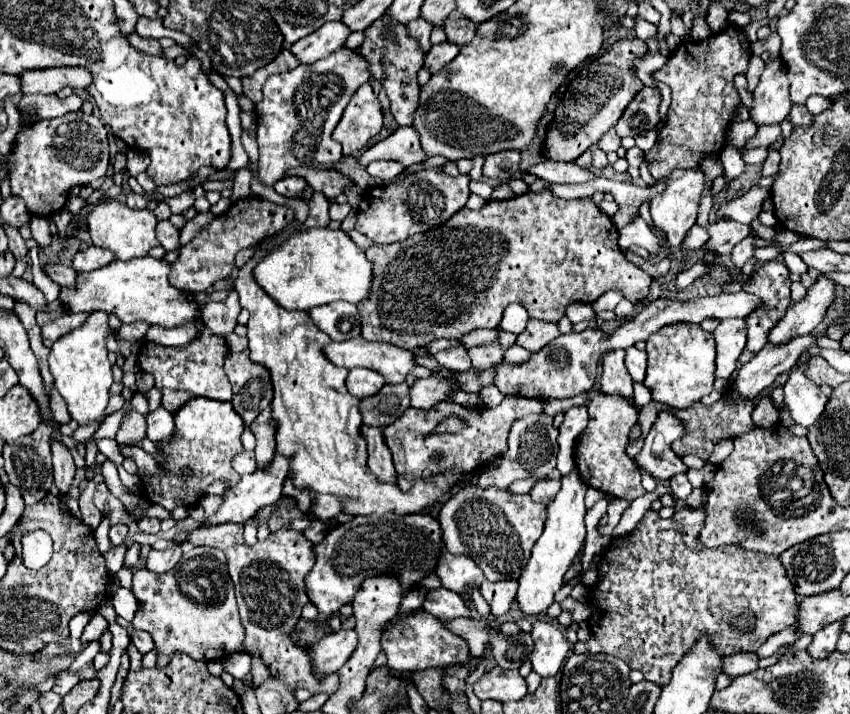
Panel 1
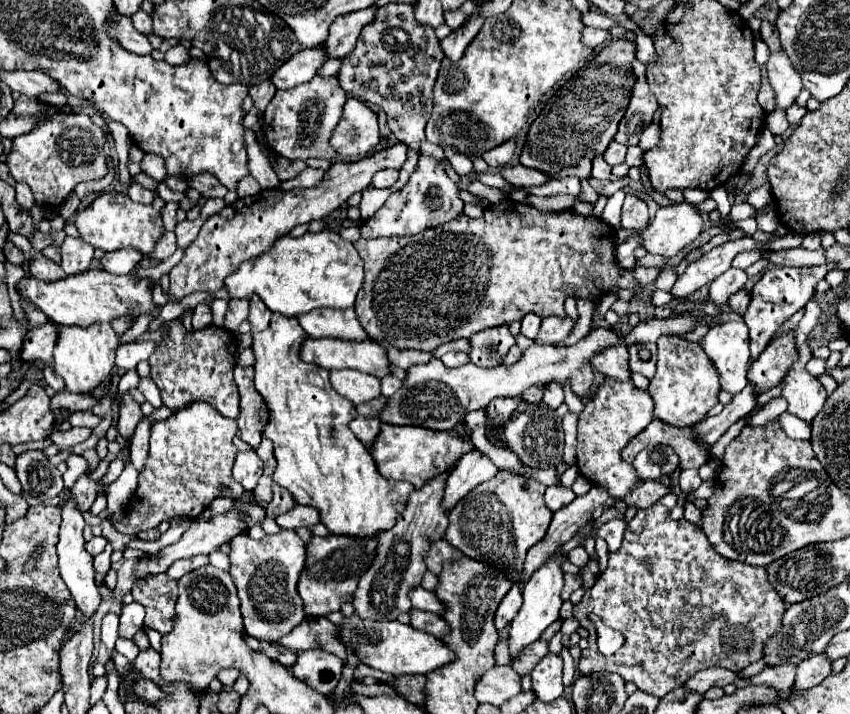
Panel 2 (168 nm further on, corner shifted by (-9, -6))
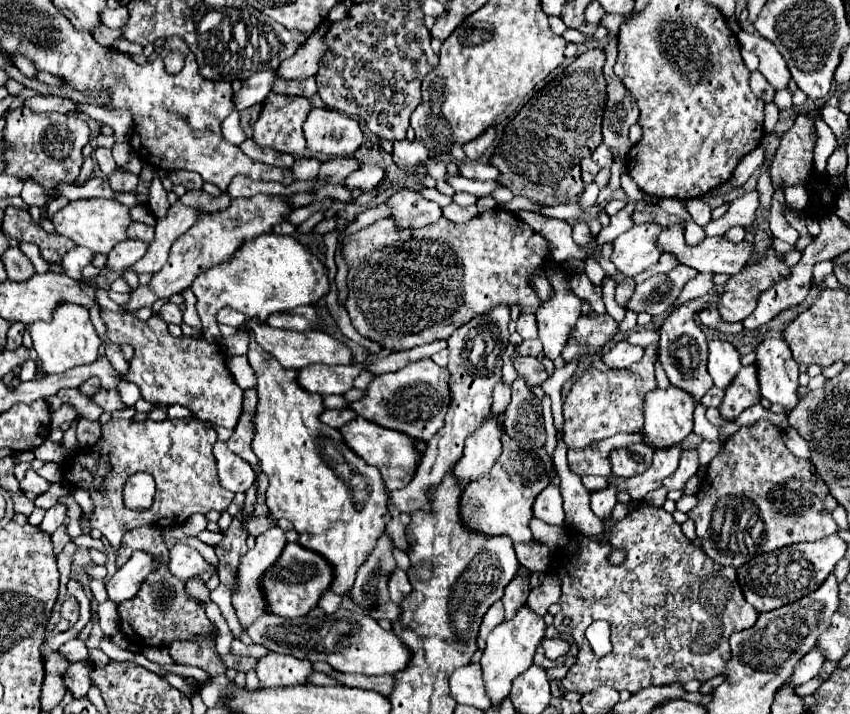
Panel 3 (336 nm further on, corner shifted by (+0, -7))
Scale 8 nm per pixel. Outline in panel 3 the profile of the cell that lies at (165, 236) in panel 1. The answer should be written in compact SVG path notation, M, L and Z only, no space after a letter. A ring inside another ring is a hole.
M131 223L129 229L127 229L127 235L131 239L143 239L145 243L151 243L153 237L155 237L155 229L151 225L145 225L145 223Z

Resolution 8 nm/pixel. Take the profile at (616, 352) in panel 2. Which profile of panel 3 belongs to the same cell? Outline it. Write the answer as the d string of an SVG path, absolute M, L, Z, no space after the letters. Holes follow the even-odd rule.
M591 313L589 317L579 317L563 349L563 359L573 361L573 359L601 355L605 349L605 343L611 341L617 335L617 331L619 331L619 323L609 315Z

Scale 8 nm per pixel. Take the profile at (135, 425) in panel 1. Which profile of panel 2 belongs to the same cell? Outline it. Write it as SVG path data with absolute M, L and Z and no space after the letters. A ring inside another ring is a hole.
M122 392L120 414L118 414L118 430L120 430L120 434L122 434L124 438L126 438L126 436L132 436L136 424L140 422L140 418L142 418L140 404L138 404L128 392Z

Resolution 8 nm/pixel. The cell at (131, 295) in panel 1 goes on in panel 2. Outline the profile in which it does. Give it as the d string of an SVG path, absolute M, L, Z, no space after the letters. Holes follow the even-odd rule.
M86 270L76 276L60 278L58 282L44 282L24 276L16 284L16 290L24 300L32 300L32 304L42 310L50 322L64 326L90 326L94 322L112 322L120 316L138 318L156 306L152 302L152 290L146 278L136 282L132 276L116 276L106 270Z

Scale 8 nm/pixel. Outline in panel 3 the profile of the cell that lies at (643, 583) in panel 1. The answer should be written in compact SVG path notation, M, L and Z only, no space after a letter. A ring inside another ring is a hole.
M641 503L625 519L611 525L609 547L601 547L597 537L577 535L571 545L553 553L551 571L561 579L563 589L559 599L563 615L555 615L553 625L559 633L571 633L579 645L577 663L561 679L561 685L567 691L589 693L607 685L617 691L627 689L629 693L635 693L651 685L687 683L693 679L709 681L725 671L725 663L731 655L729 635L753 627L759 617L759 611L741 595L737 571L713 563L713 559L709 559L695 541L689 541L683 535L681 525L671 517L671 513L661 507L649 507L647 503ZM617 549L625 551L625 561L621 565L611 565L609 555ZM565 617L571 619L569 625L563 623ZM595 619L611 623L613 651L602 658L596 657L585 637L585 629Z

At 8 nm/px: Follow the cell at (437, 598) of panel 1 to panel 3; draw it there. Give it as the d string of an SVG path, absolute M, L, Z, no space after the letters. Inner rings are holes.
M395 569L391 579L389 579L389 595L391 595L391 601L401 605L401 599L405 599L405 595L409 595L409 591L413 591L411 583L409 583L409 577L405 571L401 569Z

